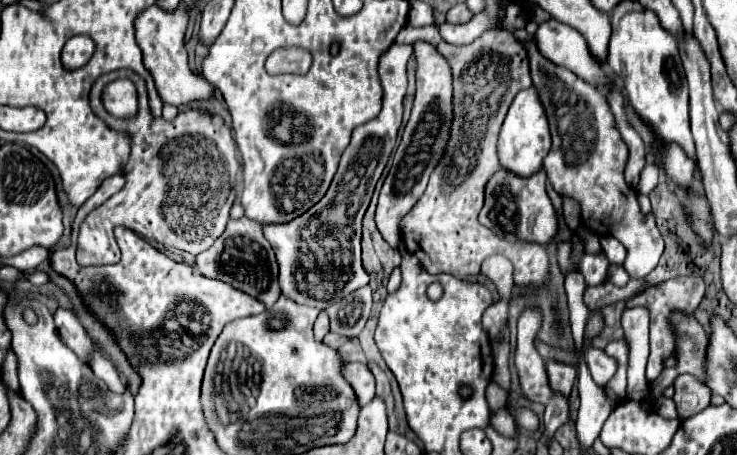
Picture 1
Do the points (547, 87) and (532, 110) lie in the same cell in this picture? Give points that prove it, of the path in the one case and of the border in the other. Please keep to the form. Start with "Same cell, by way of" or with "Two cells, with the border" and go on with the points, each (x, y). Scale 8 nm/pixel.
Two cells, with the border (532, 86), (537, 89), (537, 94), (541, 99), (551, 135), (551, 149), (544, 159), (543, 170)

